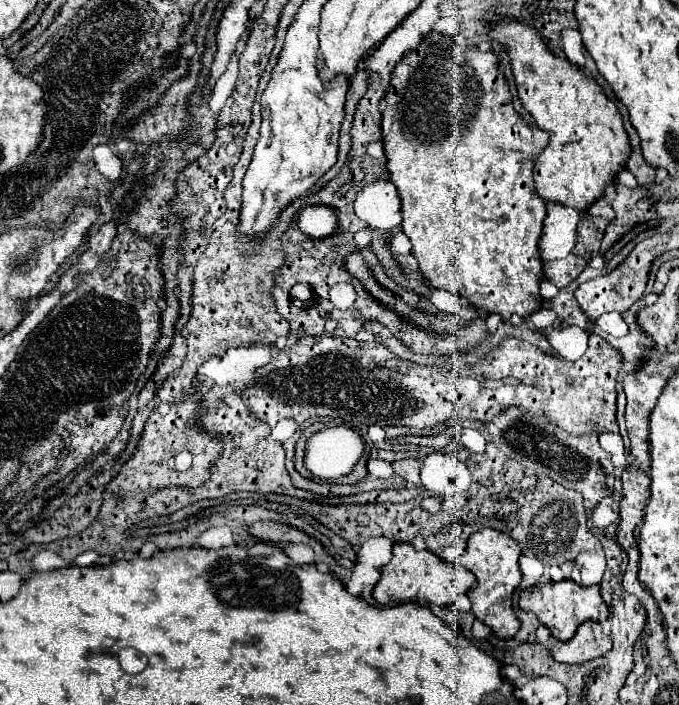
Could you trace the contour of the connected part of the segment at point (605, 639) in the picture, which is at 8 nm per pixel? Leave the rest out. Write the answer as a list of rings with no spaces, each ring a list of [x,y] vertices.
[[[597,621],[583,623],[577,629],[575,637],[567,643],[557,641],[555,637],[551,637],[551,643],[551,655],[561,663],[585,663],[611,649],[611,637],[603,635],[603,629]]]

